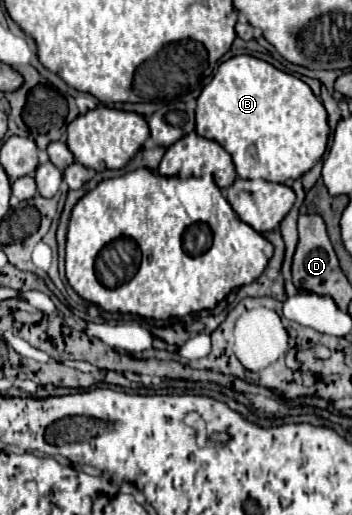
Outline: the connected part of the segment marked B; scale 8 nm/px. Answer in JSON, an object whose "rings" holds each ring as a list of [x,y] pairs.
{"rings":[[[237,55],[219,65],[215,77],[197,99],[195,131],[201,137],[213,139],[225,147],[225,151],[233,157],[235,171],[241,179],[263,177],[277,183],[291,183],[307,173],[315,161],[323,157],[329,139],[327,111],[309,85],[251,55]]]}

